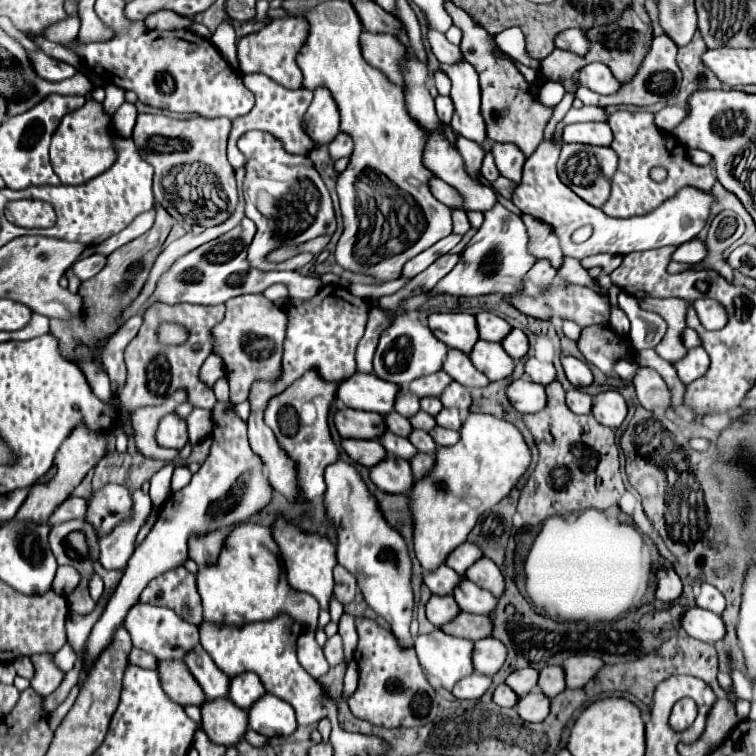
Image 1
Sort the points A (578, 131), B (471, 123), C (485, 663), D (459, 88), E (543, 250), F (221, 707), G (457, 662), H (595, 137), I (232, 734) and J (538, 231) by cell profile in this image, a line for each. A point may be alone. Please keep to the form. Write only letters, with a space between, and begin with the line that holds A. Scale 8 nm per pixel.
A H
B D
C
E J
F I
G

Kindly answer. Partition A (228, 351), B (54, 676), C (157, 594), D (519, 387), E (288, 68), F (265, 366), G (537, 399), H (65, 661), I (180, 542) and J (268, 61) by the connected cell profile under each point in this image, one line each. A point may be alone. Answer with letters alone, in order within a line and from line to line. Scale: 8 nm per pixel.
A F
B
C
D G
E J
H
I

